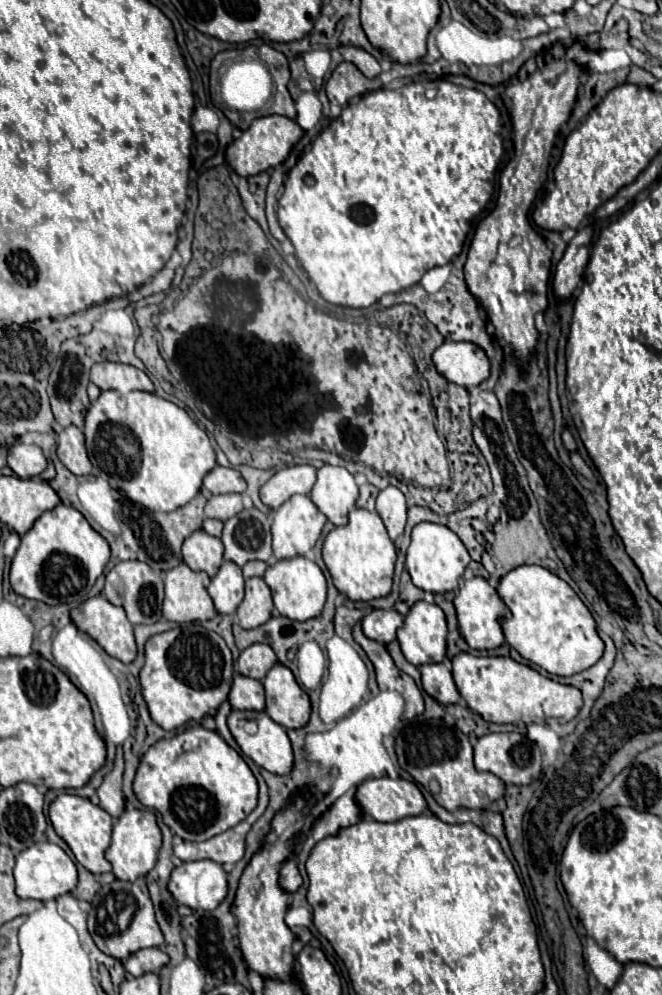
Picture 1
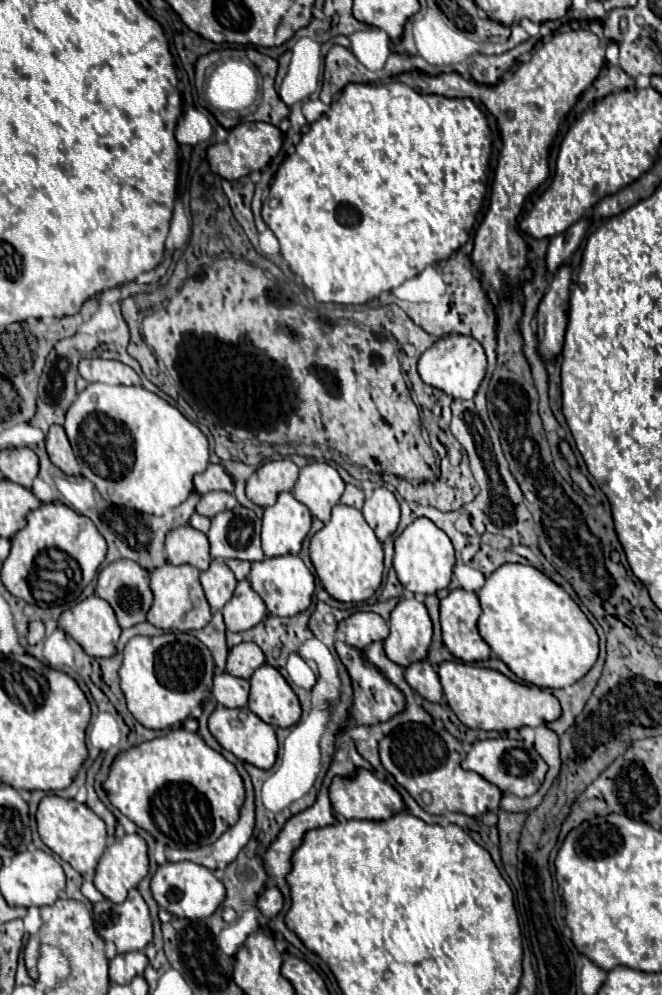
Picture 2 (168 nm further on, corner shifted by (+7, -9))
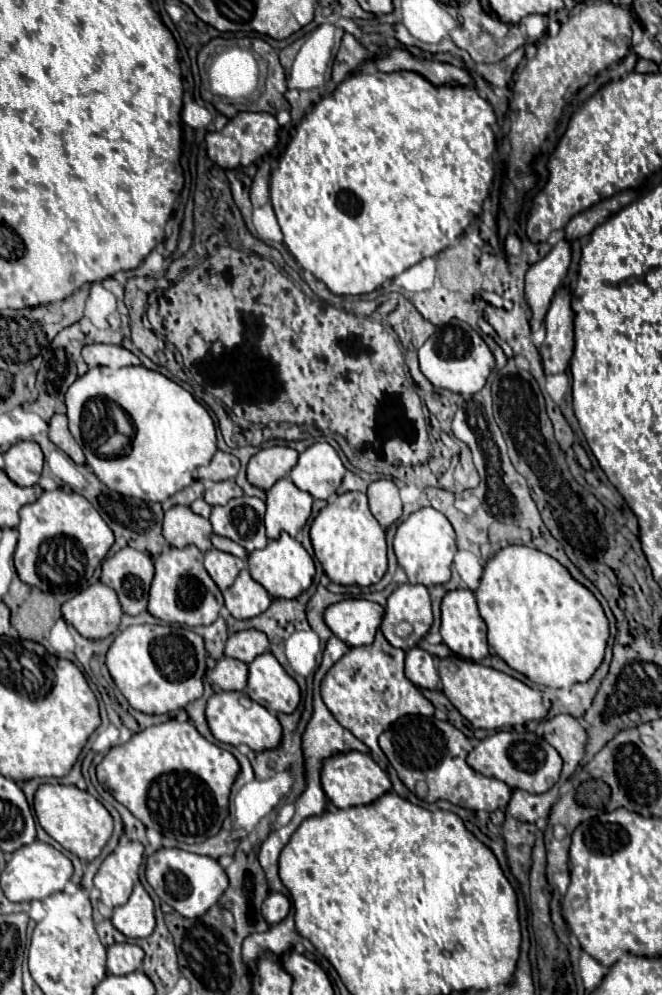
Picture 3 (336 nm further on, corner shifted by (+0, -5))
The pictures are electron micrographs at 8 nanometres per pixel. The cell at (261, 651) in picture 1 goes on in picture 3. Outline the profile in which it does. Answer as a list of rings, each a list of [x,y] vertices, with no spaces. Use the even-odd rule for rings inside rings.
[[[247,629],[247,631],[237,631],[229,635],[225,643],[225,655],[235,657],[243,663],[251,663],[257,655],[265,653],[269,649],[267,635],[257,629]]]

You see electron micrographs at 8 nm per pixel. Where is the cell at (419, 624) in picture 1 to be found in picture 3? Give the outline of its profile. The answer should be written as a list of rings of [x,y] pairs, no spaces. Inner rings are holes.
[[[403,583],[387,597],[381,631],[391,645],[399,649],[415,647],[431,623],[431,599],[425,585]]]

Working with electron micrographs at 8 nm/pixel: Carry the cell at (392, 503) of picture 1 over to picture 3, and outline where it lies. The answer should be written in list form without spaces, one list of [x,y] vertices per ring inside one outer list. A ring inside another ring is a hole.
[[[377,479],[377,481],[369,483],[367,499],[369,499],[369,509],[371,509],[373,517],[381,523],[383,529],[387,529],[393,521],[397,521],[401,517],[399,489],[393,481]]]

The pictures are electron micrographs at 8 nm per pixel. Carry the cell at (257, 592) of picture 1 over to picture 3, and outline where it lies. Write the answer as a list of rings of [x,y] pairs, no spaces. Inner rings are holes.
[[[247,569],[239,573],[235,583],[223,591],[225,607],[235,619],[257,617],[271,605],[271,597],[263,585],[259,585]]]

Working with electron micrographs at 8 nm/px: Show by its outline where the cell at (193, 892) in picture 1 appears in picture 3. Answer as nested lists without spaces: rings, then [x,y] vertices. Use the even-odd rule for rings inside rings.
[[[163,847],[153,855],[149,855],[145,875],[147,875],[147,883],[159,895],[159,899],[169,903],[181,917],[187,917],[187,919],[201,917],[211,905],[219,901],[219,897],[229,885],[223,867],[215,859],[189,853],[177,847],[171,847],[171,849]]]

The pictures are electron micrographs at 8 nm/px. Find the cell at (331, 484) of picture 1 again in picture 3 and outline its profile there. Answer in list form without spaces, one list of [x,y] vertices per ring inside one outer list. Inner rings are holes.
[[[313,443],[299,453],[289,479],[315,499],[331,499],[341,485],[345,467],[339,453],[329,443]]]

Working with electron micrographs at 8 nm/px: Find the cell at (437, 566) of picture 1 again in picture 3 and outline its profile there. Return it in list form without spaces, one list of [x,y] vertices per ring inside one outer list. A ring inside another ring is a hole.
[[[423,507],[411,513],[399,527],[393,539],[393,549],[397,555],[399,565],[405,569],[409,583],[421,585],[439,585],[451,579],[451,563],[457,551],[455,547],[455,533],[449,519],[433,507]]]

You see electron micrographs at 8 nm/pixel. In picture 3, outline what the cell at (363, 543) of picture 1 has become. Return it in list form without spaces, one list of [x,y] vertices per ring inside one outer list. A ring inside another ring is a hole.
[[[347,491],[333,497],[311,521],[309,537],[315,557],[321,561],[327,577],[337,585],[373,585],[387,571],[385,531],[369,511],[365,493]]]

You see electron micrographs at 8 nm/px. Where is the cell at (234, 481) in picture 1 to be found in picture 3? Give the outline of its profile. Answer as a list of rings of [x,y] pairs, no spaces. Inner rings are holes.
[[[217,449],[211,463],[205,467],[199,467],[199,477],[211,479],[211,481],[225,481],[225,479],[235,479],[237,471],[239,471],[239,459],[231,453]]]

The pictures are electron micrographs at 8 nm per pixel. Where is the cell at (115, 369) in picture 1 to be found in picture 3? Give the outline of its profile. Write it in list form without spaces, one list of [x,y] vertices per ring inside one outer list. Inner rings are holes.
[[[93,343],[83,347],[83,359],[89,367],[95,365],[107,365],[111,369],[119,369],[123,365],[139,365],[139,357],[133,355],[129,349],[121,345],[105,345],[105,343]]]

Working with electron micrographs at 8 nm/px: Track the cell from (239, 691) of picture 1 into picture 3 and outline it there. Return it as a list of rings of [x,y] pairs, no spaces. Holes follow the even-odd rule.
[[[221,657],[211,671],[211,679],[223,691],[243,691],[247,685],[247,665],[239,659]]]

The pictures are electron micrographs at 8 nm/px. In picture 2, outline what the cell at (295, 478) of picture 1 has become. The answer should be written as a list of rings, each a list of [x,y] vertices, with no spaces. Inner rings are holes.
[[[290,459],[280,461],[266,461],[250,479],[246,485],[246,497],[260,505],[270,507],[276,503],[278,495],[282,491],[292,491],[298,481],[300,469]]]

